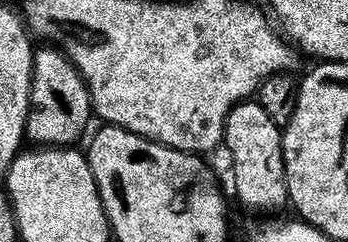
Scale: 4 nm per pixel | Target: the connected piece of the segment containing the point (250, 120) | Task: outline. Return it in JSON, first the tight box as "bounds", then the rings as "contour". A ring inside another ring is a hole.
{"bounds":[222,100,288,210],"contour":[[[254,100],[238,102],[229,112],[223,129],[222,145],[227,146],[227,154],[231,157],[231,178],[235,181],[235,194],[239,202],[247,210],[279,210],[288,205],[287,181],[285,180],[285,164],[283,163],[283,131],[269,115],[261,109],[261,104]]]}

